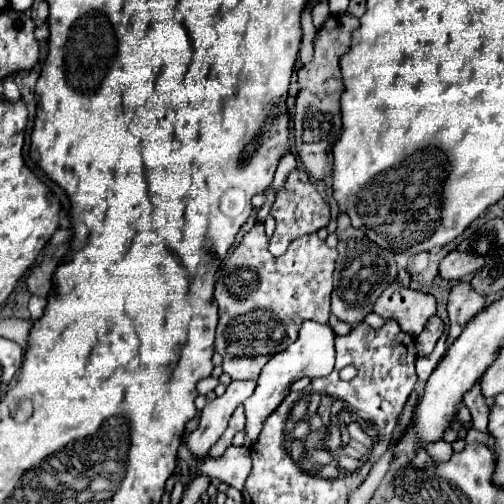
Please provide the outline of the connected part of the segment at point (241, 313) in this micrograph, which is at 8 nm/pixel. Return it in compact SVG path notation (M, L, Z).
M254 225L250 233L244 235L242 243L230 253L218 271L218 287L214 289L214 299L220 307L218 329L216 329L216 351L224 357L222 369L232 379L252 379L256 381L262 367L270 357L284 351L296 341L300 325L308 319L318 323L328 323L330 317L330 295L332 295L332 273L336 263L336 249L330 249L318 235L304 235L290 243L288 255L272 257L268 251L268 239L264 235L264 225Z

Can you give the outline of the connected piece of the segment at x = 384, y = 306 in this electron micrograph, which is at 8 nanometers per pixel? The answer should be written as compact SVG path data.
M392 283L376 301L374 311L382 319L394 319L400 329L407 329L406 333L414 336L436 313L436 299L432 295L424 295L422 291Z

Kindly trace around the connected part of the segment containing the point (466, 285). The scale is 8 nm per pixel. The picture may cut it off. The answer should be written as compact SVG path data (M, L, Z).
M460 281L456 287L452 287L448 297L447 311L450 315L450 328L447 337L447 348L464 331L468 321L480 313L486 307L484 295L476 293L470 285L470 281Z

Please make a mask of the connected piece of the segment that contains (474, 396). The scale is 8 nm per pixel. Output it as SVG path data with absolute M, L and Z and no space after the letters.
M476 383L468 393L464 393L464 405L470 409L472 413L472 425L474 429L478 431L488 431L488 405L484 401L484 395L482 395L482 389L480 389L480 383Z

